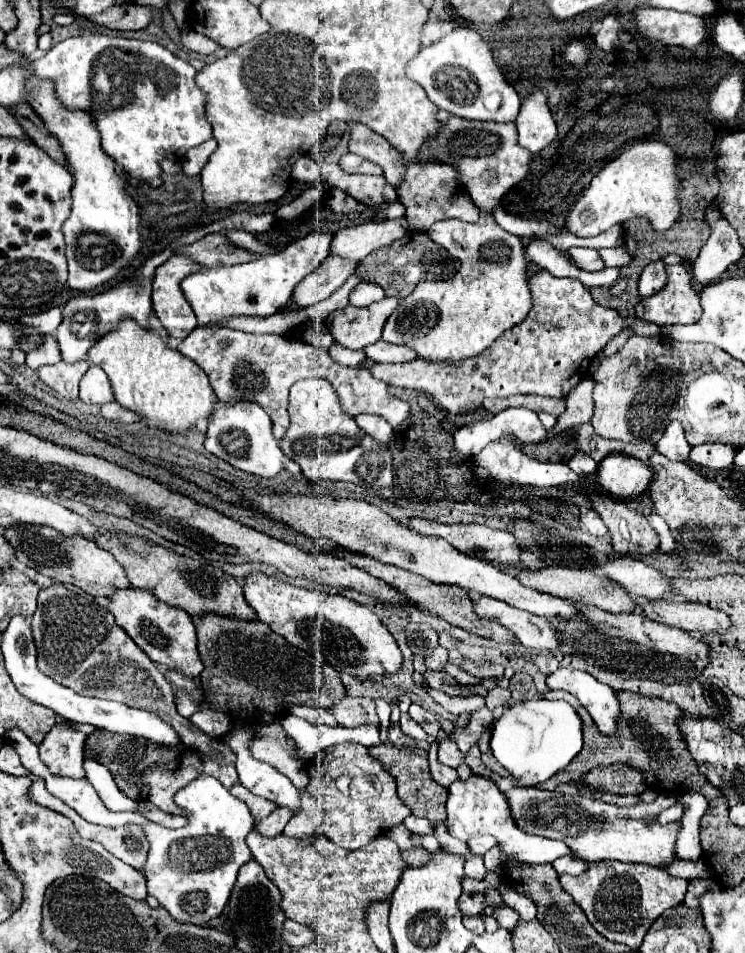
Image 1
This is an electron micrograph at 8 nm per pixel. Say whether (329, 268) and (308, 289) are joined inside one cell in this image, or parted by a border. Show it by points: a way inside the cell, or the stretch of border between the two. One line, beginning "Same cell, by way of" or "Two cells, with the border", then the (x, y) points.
Same cell, by way of (319, 278)

